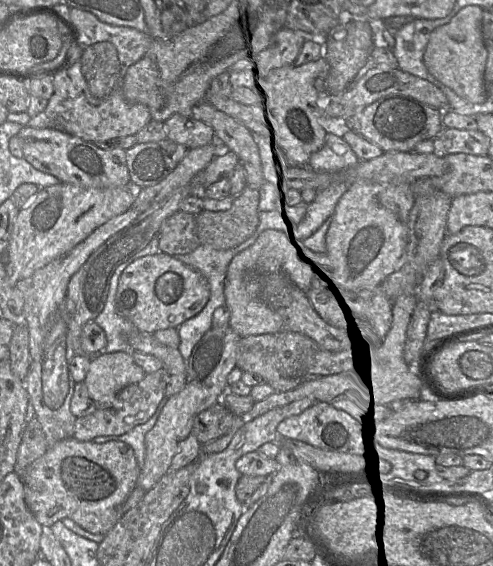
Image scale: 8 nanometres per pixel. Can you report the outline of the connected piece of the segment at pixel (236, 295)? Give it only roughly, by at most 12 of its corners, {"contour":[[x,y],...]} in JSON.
{"contour":[[275,229],[231,259],[229,326],[241,338],[283,330],[254,278],[279,273],[294,240]]}

